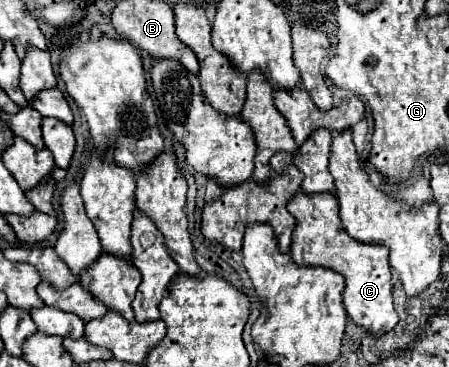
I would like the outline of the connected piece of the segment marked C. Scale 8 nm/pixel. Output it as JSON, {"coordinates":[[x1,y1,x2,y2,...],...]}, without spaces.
{"coordinates":[[297,193,289,201,287,211,297,219,291,245,293,261,297,265,325,267,341,273,345,277,343,305,351,321,375,337,393,331,399,319,391,299,389,251,383,245,365,245,347,235,347,231,341,227,339,203,335,195,315,193,315,197,305,197,305,193]]}

